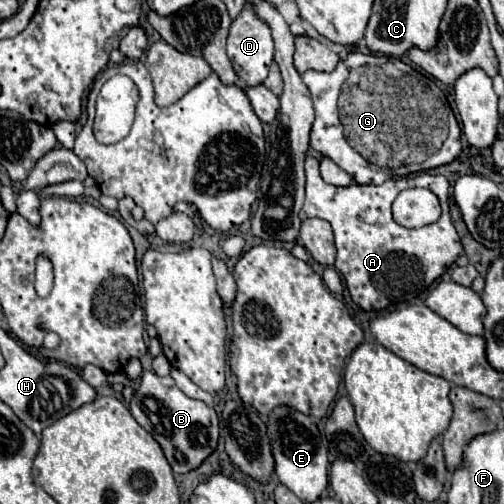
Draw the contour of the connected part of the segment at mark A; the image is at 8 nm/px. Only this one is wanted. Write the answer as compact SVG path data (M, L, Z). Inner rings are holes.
M309 156L305 162L307 172L307 198L301 208L299 218L307 220L309 216L317 216L327 220L335 232L337 260L335 270L345 278L351 300L367 310L381 312L385 308L401 308L413 304L413 298L427 294L431 284L441 278L463 252L457 230L449 218L449 182L445 176L421 172L405 178L387 180L379 186L369 184L351 184L351 186L329 186L319 176L317 158ZM405 188L429 188L437 194L443 214L441 218L423 228L403 228L391 216L391 204L395 196Z

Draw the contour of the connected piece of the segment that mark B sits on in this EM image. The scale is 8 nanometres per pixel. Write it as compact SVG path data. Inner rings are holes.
M143 372L139 380L139 388L129 402L133 418L153 434L153 438L161 444L167 462L171 464L175 474L185 474L201 466L211 452L217 448L219 440L219 418L217 412L201 400L189 398L181 392L171 376L157 376L155 372Z

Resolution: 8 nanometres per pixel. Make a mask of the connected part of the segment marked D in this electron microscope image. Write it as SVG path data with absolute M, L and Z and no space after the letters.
M245 4L241 14L233 20L233 24L229 28L229 38L227 38L227 56L233 64L233 70L237 72L239 80L243 82L245 92L249 88L259 86L267 78L269 66L273 62L273 52L275 52L275 48L273 48L273 38L271 38L269 26L255 16L251 4Z

